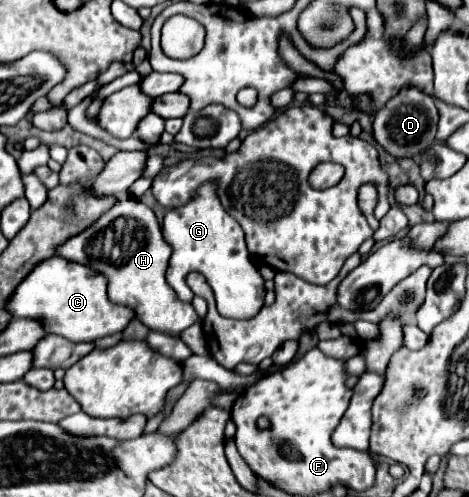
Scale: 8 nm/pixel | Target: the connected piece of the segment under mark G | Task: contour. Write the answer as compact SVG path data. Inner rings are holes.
M204 182L204 186L196 190L196 196L188 204L170 210L162 222L162 236L172 248L166 282L176 290L180 300L192 300L192 290L184 282L186 274L200 272L212 286L218 310L220 314L224 314L224 318L242 320L252 318L260 312L266 296L264 278L250 262L250 252L246 248L240 224L220 204L220 198L216 196L216 182Z

